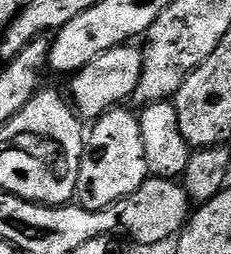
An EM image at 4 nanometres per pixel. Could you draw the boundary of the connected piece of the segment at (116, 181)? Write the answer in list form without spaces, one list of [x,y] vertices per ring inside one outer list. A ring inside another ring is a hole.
[[[128,108],[107,110],[100,118],[91,123],[90,129],[87,131],[84,155],[78,168],[78,184],[74,199],[77,206],[87,210],[110,208],[110,204],[118,204],[118,200],[138,192],[138,188],[142,188],[144,181],[150,177],[146,164],[146,151],[142,148],[142,128],[139,117],[124,109]]]

